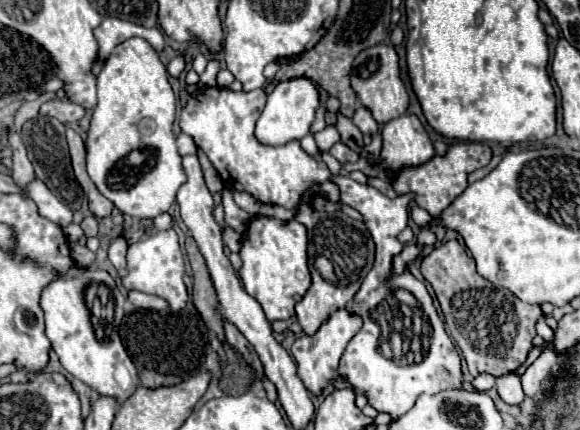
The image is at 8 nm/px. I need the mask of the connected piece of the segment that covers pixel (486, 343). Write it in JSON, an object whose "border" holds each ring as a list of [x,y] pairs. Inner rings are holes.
{"border":[[[448,240],[422,256],[420,272],[434,288],[444,322],[448,318],[450,334],[462,350],[472,376],[484,372],[492,376],[506,376],[526,360],[536,336],[536,322],[542,316],[540,306],[518,300],[506,288],[494,288],[492,282],[476,272],[474,258],[466,254],[458,240]]]}

